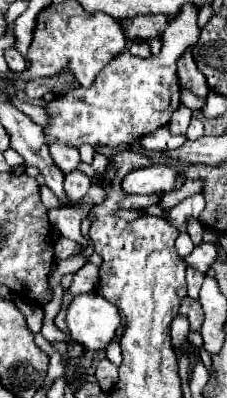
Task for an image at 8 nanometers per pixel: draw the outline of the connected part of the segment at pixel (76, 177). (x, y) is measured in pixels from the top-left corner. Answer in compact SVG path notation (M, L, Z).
M77 169L77 171L71 171L69 175L65 175L65 185L63 187L65 187L65 193L67 193L69 199L79 201L79 199L85 197L87 189L91 187L91 181L89 181L89 177L85 173L81 173Z

